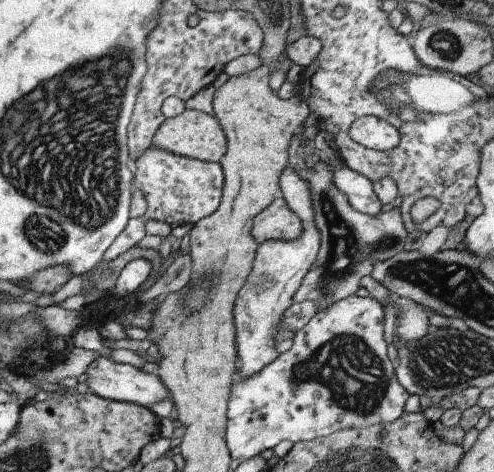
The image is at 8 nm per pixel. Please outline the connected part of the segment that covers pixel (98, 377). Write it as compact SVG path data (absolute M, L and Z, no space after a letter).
M97 357L89 362L83 373L86 374L84 383L90 388L90 392L103 399L132 403L147 409L164 398L170 399L169 392L163 387L156 375L142 373L131 365L114 363L105 357Z

